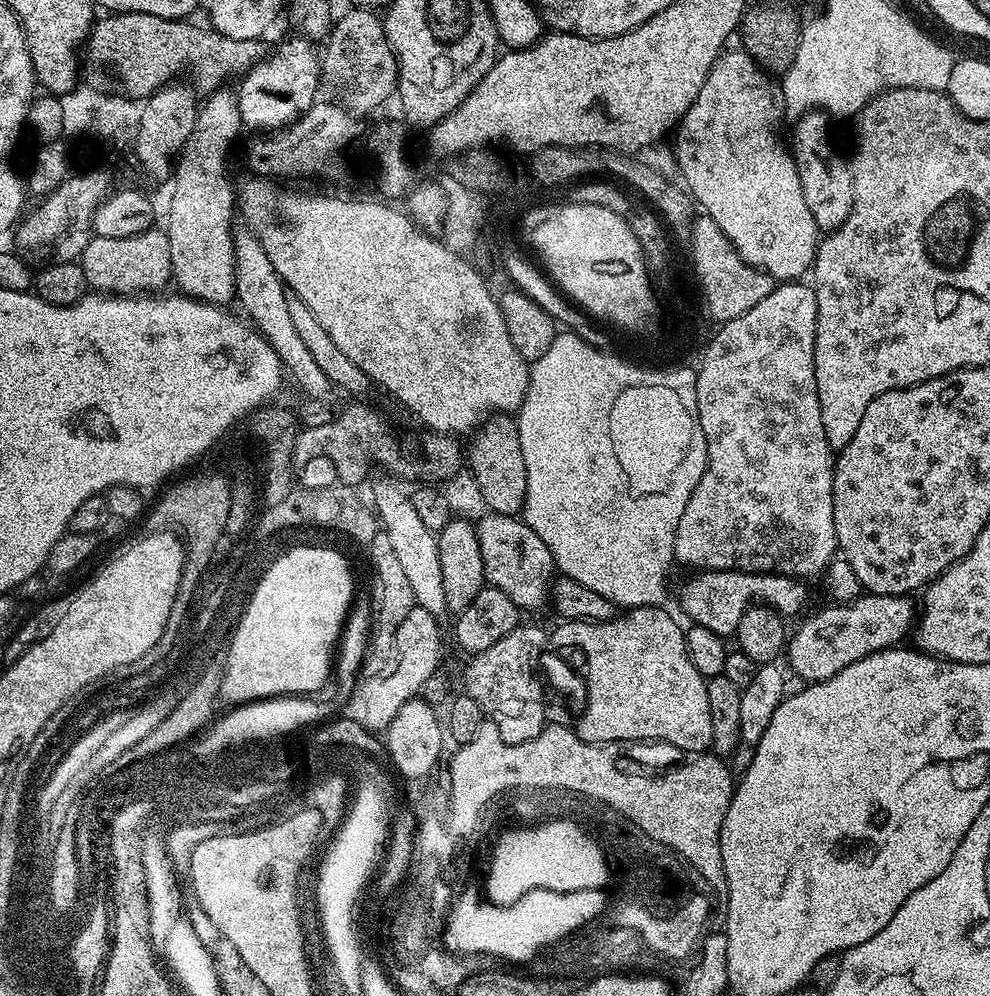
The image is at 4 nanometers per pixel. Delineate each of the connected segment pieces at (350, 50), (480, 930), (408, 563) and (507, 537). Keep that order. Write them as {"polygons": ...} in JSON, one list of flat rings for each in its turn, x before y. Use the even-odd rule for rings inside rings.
{"polygons":[[[356,8,353,12,344,12,335,17,331,31,326,37,326,45,322,48,322,80,325,85,332,87,335,103,345,108,357,118,364,118,367,112,380,108,388,99,393,99,398,88,400,67,396,64,396,56,392,52,390,42,384,37,384,21,379,15,375,16,368,8]],[[466,886,455,897,443,936,446,937,454,954,483,954,493,958,499,958,501,954,510,954,514,958,522,958,522,956,528,956,542,942,548,942,548,940,564,934,572,926,576,926,576,924,584,922,586,918,590,918,592,914,596,914,605,896,603,889,596,888,570,892,536,888,521,896,513,904,498,905,488,900,478,902,477,890],[510,930,518,932,520,936,510,938,508,936]],[[378,482,374,486,374,510,379,523,390,542,390,546,409,579,410,588,414,593,416,605,434,614,438,618,447,615,444,586,442,584,442,569,437,550,437,535,423,525,422,518,415,513,409,493,404,492,392,482]],[[485,511,483,515,474,525,481,548,485,581,491,587,502,590,502,594,506,594,506,598,522,610,547,605,557,566,552,561,546,542,542,542,542,538,538,538,538,534,534,534,523,519,490,511]]]}

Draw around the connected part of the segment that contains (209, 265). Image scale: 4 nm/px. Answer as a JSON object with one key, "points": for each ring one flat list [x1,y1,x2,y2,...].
{"points":[[225,86,217,88,215,92,207,97,208,100,199,105,196,121,194,122,194,130,190,134,190,138,186,138,184,149,174,161,172,175,170,177,170,185,172,184,172,197,168,200,168,221,162,224,164,233,168,236,168,245,170,246,170,262,172,263,172,280,177,284,179,291,185,296,191,296,198,300,203,300,205,304,214,304,217,306,228,306,233,303,236,295,235,290,235,246,233,244,234,225,232,226,232,212,234,216,234,188,228,185,228,172,224,169,224,159,228,156,228,147,236,140,236,135,242,131,240,123,240,111,238,110,238,102,236,101,235,91,231,87]]}

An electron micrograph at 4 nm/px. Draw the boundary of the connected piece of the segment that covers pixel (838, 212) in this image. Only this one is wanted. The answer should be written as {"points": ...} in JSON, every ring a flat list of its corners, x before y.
{"points":[[813,110,805,113,795,121,796,137,790,143,790,151,796,162,798,178,802,182,802,194,806,198,806,206,810,206,810,214,814,214,814,222,821,233,832,232,846,220,852,209,854,198,854,182,849,161,840,157,840,152,828,141,827,112]]}

